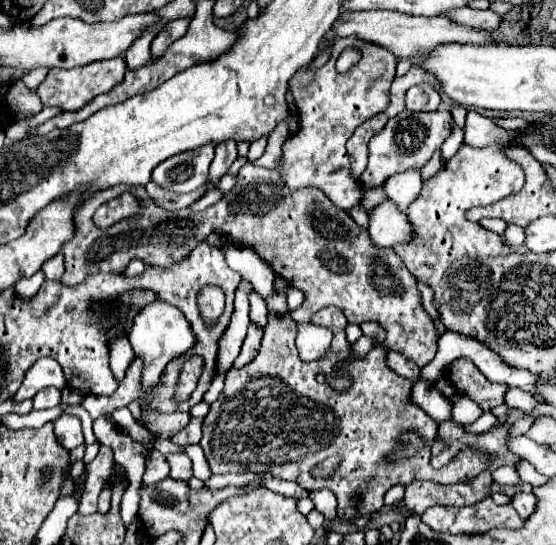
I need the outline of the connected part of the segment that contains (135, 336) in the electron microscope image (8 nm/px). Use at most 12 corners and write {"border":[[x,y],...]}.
{"border":[[154,302],[134,318],[130,344],[140,384],[158,384],[174,356],[192,348],[188,320]]}

